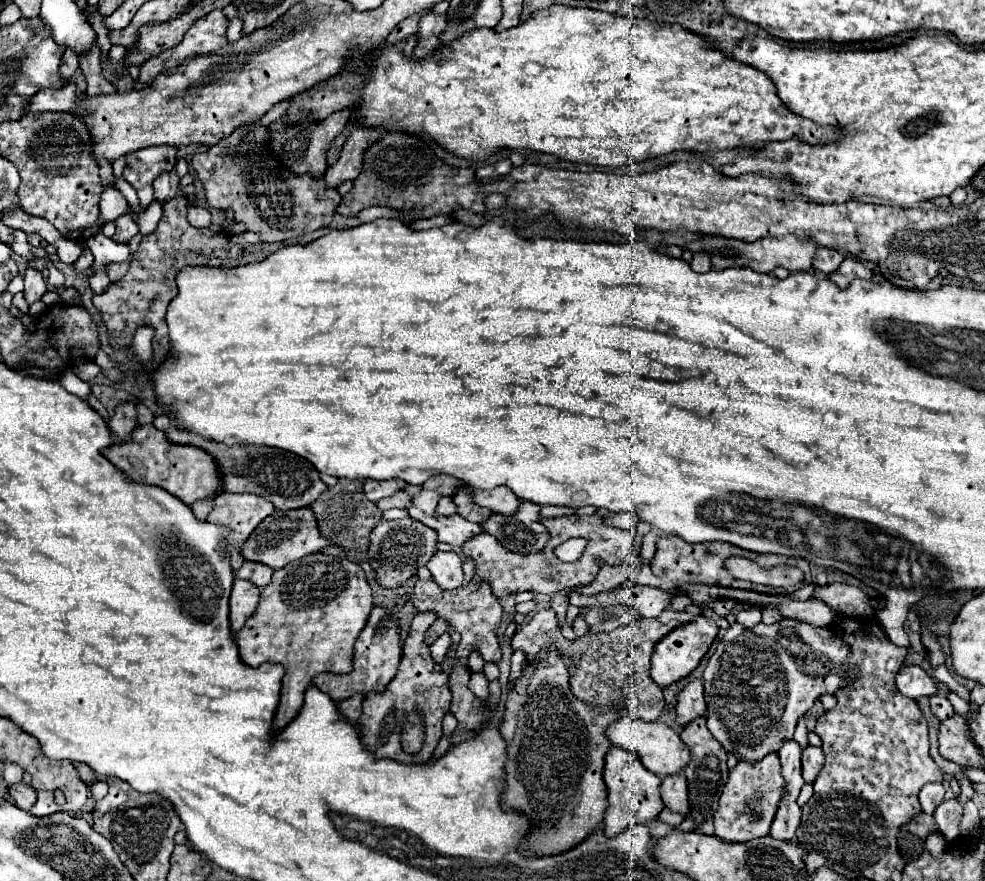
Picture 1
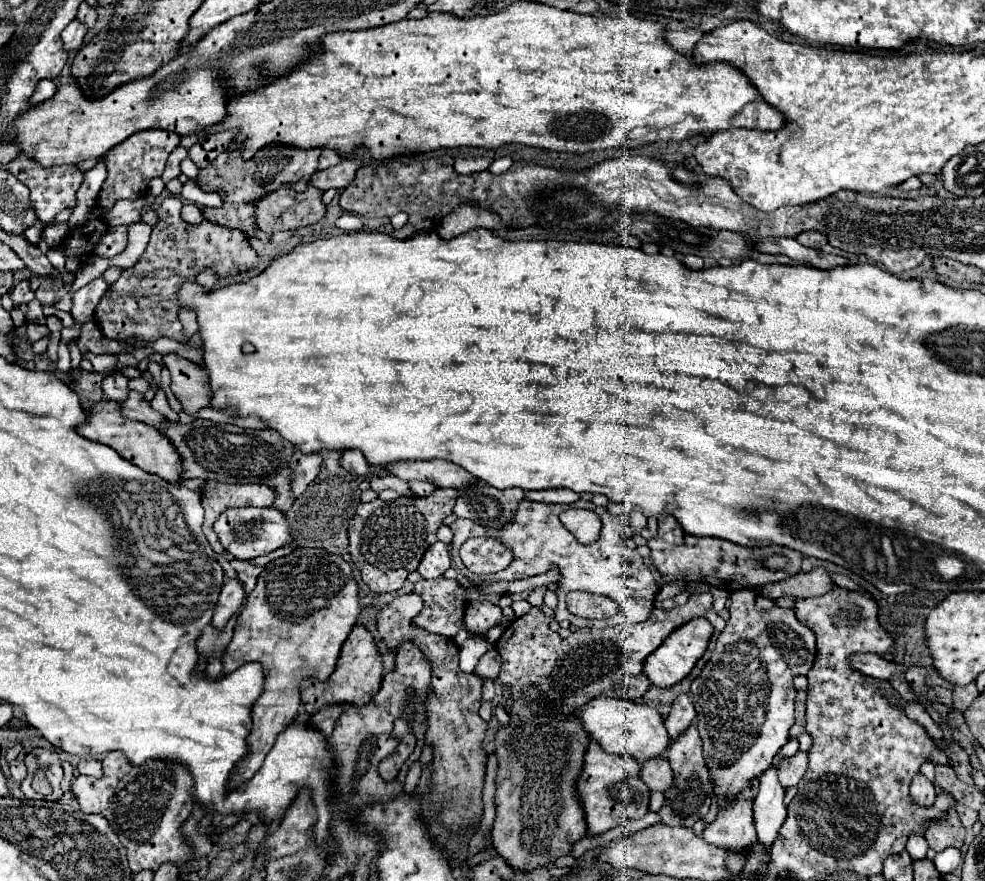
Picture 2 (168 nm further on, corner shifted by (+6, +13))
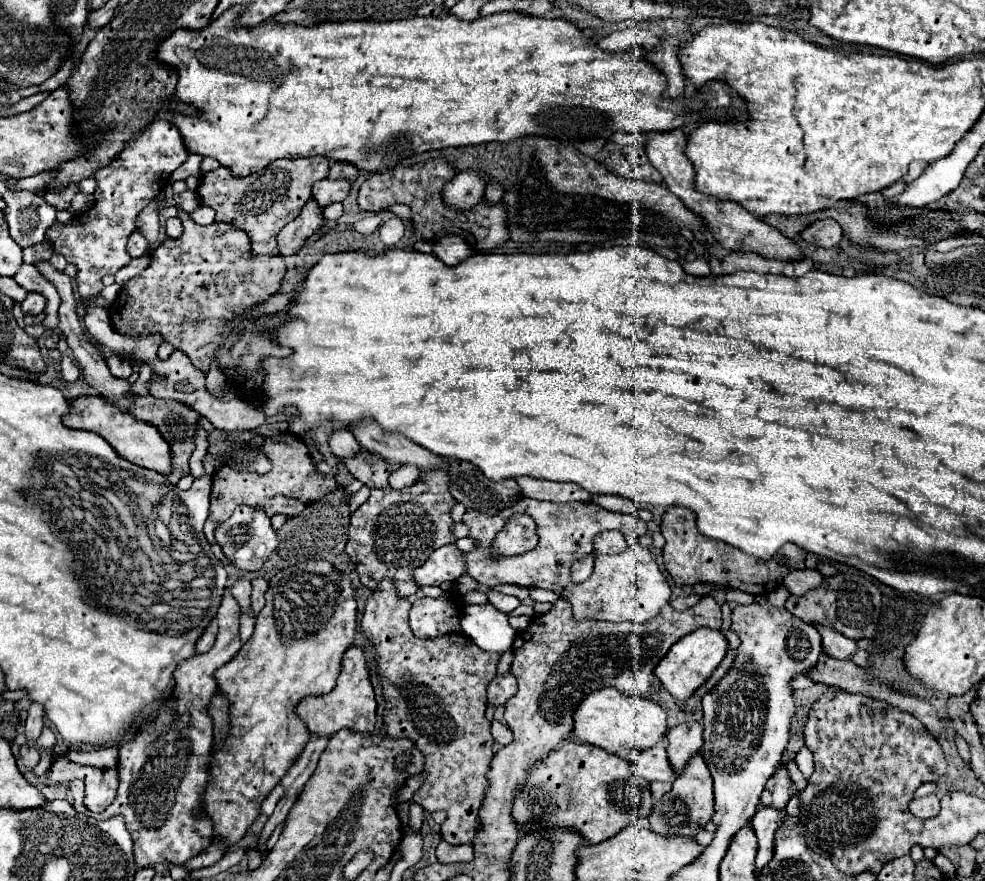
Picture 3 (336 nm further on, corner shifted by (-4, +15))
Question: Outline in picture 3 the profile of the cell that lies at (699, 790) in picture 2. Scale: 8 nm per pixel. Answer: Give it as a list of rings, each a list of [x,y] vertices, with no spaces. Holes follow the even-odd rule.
[[[702,755],[692,757],[692,761],[688,761],[688,765],[684,767],[684,771],[676,777],[676,781],[672,783],[672,791],[668,791],[652,809],[650,817],[648,817],[648,825],[654,833],[664,835],[664,837],[674,837],[674,835],[682,835],[682,837],[696,837],[696,833],[700,829],[704,829],[704,825],[712,819],[714,813],[714,791],[712,791],[712,777],[704,765]]]

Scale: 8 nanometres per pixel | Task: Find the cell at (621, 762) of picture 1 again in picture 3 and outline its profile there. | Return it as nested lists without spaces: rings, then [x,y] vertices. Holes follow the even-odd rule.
[[[570,741],[560,749],[548,753],[548,757],[544,757],[542,761],[536,761],[534,767],[528,771],[526,779],[520,783],[520,789],[512,805],[512,817],[518,825],[520,835],[528,835],[536,831],[536,825],[540,825],[544,829],[554,827],[554,829],[576,831],[586,843],[592,843],[592,845],[614,837],[628,823],[648,817],[650,811],[652,811],[650,785],[648,781],[632,773],[632,765],[626,759],[620,759],[594,745],[584,745],[578,741]]]

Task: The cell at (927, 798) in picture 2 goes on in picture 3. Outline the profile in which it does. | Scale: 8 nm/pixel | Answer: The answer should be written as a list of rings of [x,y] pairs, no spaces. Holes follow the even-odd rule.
[[[926,795],[910,803],[910,813],[918,819],[932,819],[938,815],[938,811],[940,811],[940,799],[936,795]]]

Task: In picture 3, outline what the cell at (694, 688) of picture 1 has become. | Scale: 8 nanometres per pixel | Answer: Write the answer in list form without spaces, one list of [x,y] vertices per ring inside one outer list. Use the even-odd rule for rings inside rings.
[[[682,723],[668,731],[668,761],[674,773],[680,773],[692,755],[702,749],[702,725],[700,723]]]

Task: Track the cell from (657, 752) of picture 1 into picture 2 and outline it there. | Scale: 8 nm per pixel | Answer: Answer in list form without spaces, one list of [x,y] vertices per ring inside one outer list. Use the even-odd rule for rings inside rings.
[[[598,697],[590,701],[586,707],[582,707],[580,719],[586,731],[590,733],[590,737],[596,739],[608,753],[620,753],[638,763],[644,763],[648,759],[662,755],[670,745],[670,735],[664,727],[664,719],[656,709],[644,703],[624,701],[618,697],[612,697],[612,699]]]

